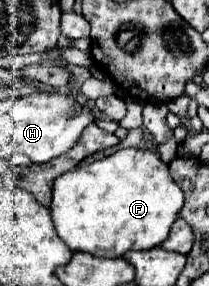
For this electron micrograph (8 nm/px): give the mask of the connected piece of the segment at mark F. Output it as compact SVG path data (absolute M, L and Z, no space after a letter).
M121 148L103 160L61 174L53 184L51 216L59 238L71 246L71 250L91 252L101 258L119 258L129 250L161 246L161 242L169 236L173 222L179 218L183 200L181 188L173 182L167 164L155 152L149 148Z

